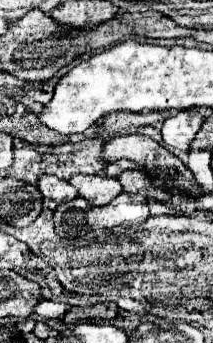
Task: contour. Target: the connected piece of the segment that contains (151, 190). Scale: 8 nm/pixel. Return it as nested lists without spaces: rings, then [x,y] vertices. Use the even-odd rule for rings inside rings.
[[[124,171],[118,181],[122,183],[126,193],[140,193],[144,195],[148,201],[160,201],[160,203],[170,203],[172,195],[164,189],[152,183],[152,179],[142,173],[142,171]]]

